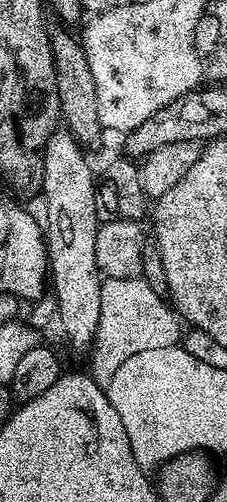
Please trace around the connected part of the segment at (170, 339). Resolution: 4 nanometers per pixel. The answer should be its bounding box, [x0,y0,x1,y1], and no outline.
[89,277,180,386]

